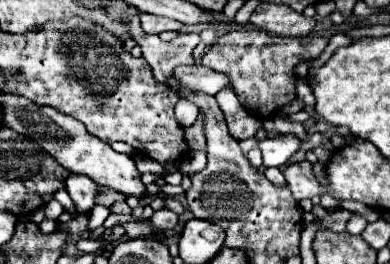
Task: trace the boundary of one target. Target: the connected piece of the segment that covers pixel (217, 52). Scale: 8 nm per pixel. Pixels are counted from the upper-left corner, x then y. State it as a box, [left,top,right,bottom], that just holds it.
[202,30,328,120]

